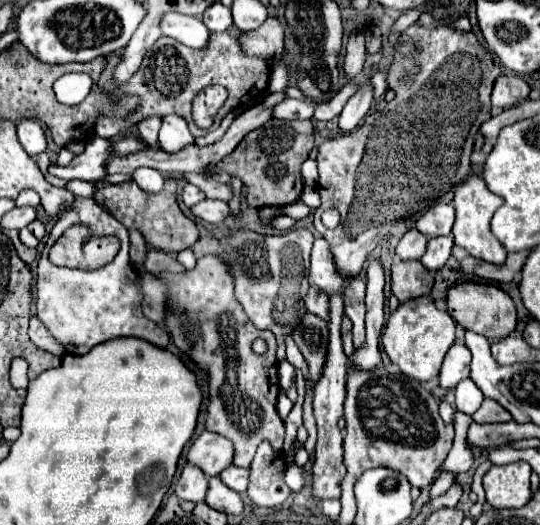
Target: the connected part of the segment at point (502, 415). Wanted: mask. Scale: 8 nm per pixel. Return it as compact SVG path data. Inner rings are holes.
M484 399L484 403L480 405L480 409L472 415L474 421L480 421L480 423L498 423L498 421L512 421L512 415L504 409L500 409L500 405L496 401L490 401L490 399Z

